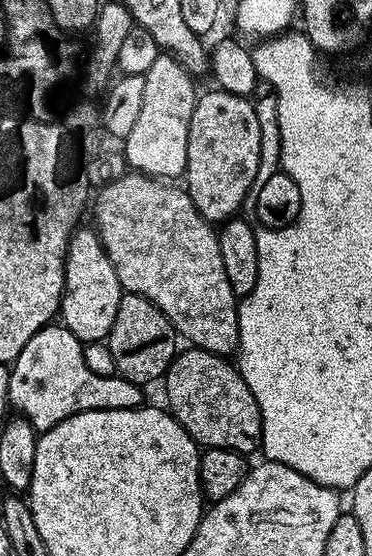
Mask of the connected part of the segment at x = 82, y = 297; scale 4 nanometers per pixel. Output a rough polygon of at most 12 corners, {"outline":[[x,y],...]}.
{"outline":[[97,228],[70,236],[61,324],[106,340],[124,292]]}

